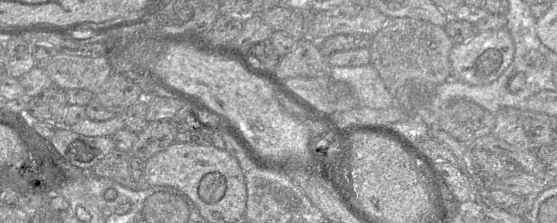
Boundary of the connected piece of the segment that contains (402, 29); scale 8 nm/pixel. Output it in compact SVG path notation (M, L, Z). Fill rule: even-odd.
M388 18L386 24L375 35L372 36L371 46L369 47L369 50L370 50L370 63L369 64L374 66L374 68L377 70L386 88L394 96L394 103L395 103L395 93L407 81L427 82L427 83L431 83L432 85L436 86L436 85L444 83L448 79L452 79L452 68L451 68L451 64L449 60L449 54L453 46L454 46L454 43L450 39L450 37L446 34L444 27L437 26L429 22L418 20L418 19L413 19L413 18Z

